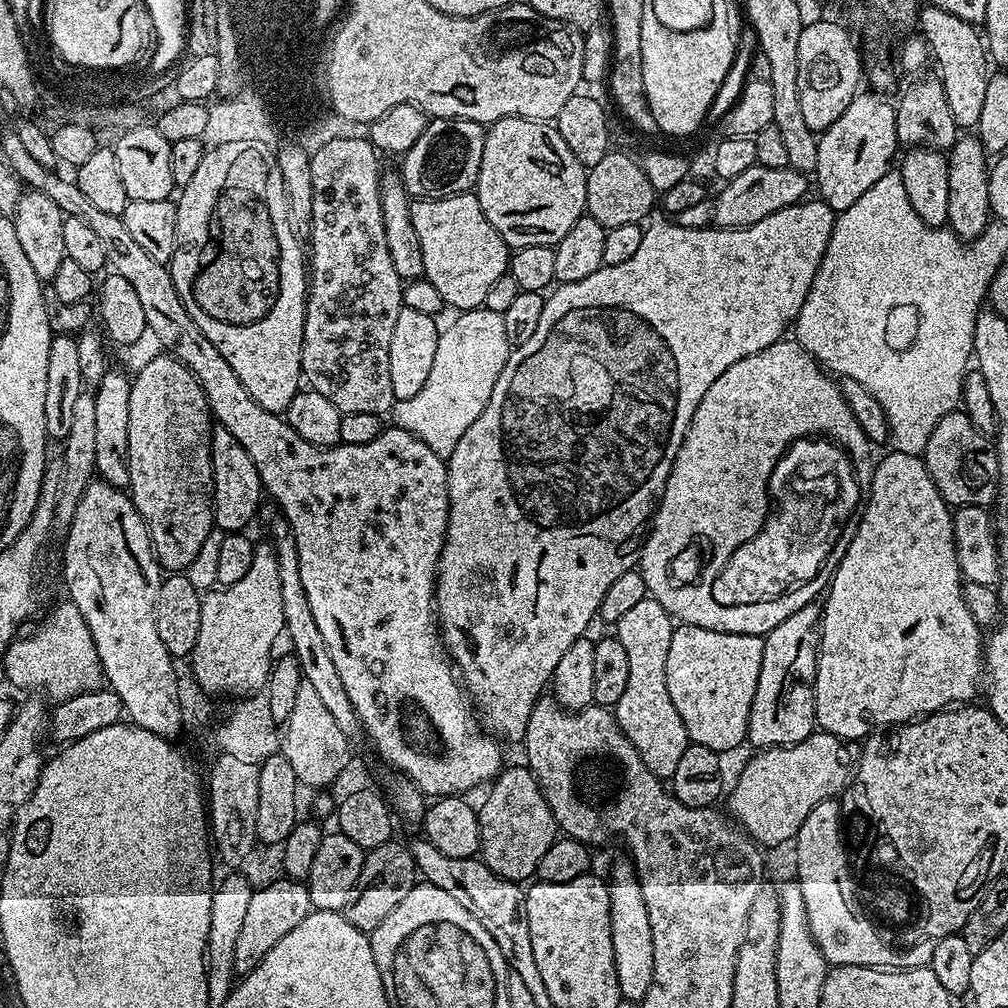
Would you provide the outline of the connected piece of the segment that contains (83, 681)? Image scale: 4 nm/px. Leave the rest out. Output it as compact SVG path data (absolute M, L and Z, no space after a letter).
M63 603L33 630L32 636L21 635L2 652L5 678L14 687L25 688L28 694L43 694L52 702L74 698L102 684L100 659L90 626L86 626L86 618L82 618L78 606Z

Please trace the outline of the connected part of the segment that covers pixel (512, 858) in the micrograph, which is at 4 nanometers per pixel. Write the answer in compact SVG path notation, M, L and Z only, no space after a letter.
M527 766L505 767L500 775L491 781L488 790L488 797L485 798L484 805L479 805L478 808L480 818L479 855L488 868L497 872L504 880L524 882L527 876L529 878L535 877L538 862L542 862L542 854L546 854L546 850L550 850L550 846L558 838L554 814L550 814L550 806L538 786L536 776Z

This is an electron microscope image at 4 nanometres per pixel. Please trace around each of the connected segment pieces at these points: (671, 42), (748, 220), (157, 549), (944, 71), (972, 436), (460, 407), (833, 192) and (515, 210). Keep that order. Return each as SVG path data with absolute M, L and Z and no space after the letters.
M645 7L642 14L642 82L646 82L646 98L650 102L650 110L654 110L654 122L657 129L668 136L688 136L691 132L696 132L700 128L700 123L708 120L708 112L711 110L711 103L714 102L715 95L718 94L719 87L722 86L723 79L726 78L727 71L730 70L732 59L735 58L737 48L737 37L732 34L732 28L724 20L713 18L704 28L698 28L693 32L675 32L658 22L658 17L654 14L652 7Z
M755 164L750 170L738 174L738 178L727 181L724 189L711 201L713 208L712 224L718 228L745 228L754 226L754 222L762 222L762 218L770 218L770 214L778 214L791 204L799 204L809 195L810 180L805 173L793 168L771 168Z
M159 355L146 361L137 370L136 376L134 372L131 377L130 482L127 491L146 526L148 537L152 540L152 552L161 569L168 574L180 574L188 569L190 562L194 562L198 550L202 550L202 542L206 542L214 527L213 503L209 496L212 483L210 438L214 421L198 378L194 378L194 374L190 374L190 370L186 370L186 366L173 356Z
M932 3L919 9L916 20L918 25L920 24L919 33L927 41L934 64L938 66L936 70L946 91L946 100L957 129L973 129L980 121L990 75L990 60L981 33L975 25Z
M963 410L946 414L946 418L934 426L922 459L940 497L949 506L965 504L983 508L997 499L998 458L993 441L977 430Z
M481 306L461 311L457 316L460 317L440 333L438 351L434 354L434 363L426 378L426 386L422 386L422 390L418 390L414 398L395 401L390 413L391 423L395 427L414 434L419 440L426 442L426 446L430 446L434 454L445 458L454 454L458 438L462 438L462 434L466 434L466 430L474 426L478 414L486 410L486 402L490 402L490 394L494 394L494 382L498 382L498 374L502 374L510 351L501 313Z
M872 90L857 92L850 106L842 110L842 118L819 133L814 184L820 187L819 199L829 204L837 214L854 206L854 202L858 202L858 198L862 198L862 194L882 178L882 174L890 171L897 159L896 110L880 96L883 95Z
M507 116L487 125L482 146L482 166L476 179L474 195L482 206L490 226L498 230L509 249L522 246L555 246L570 226L586 212L586 182L588 177L583 164L570 154L570 146L551 123L521 116Z

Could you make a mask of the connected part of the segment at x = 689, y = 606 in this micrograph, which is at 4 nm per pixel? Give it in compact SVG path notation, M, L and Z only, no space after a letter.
M781 338L766 346L766 350L750 354L750 358L742 358L742 362L734 362L734 366L723 372L714 386L702 394L702 402L698 402L698 410L694 410L694 418L674 458L674 466L666 478L664 492L660 495L659 505L650 521L638 557L638 571L646 582L649 597L657 600L670 613L673 621L702 626L706 630L765 637L770 630L774 630L774 626L778 626L778 622L786 622L794 610L802 610L802 606L817 599L812 587L824 590L832 583L834 570L827 563L820 567L810 582L811 586L794 588L776 600L726 606L714 602L712 593L714 578L718 578L737 546L750 539L758 528L758 520L756 522L754 517L748 516L746 505L728 500L724 508L716 508L720 499L723 496L767 497L768 479L780 461L780 455L795 440L809 438L827 438L839 444L852 460L861 489L866 490L872 484L874 445L866 438L866 434L862 434L862 426L858 426L854 410L846 406L846 398L842 398L839 383L795 339Z

